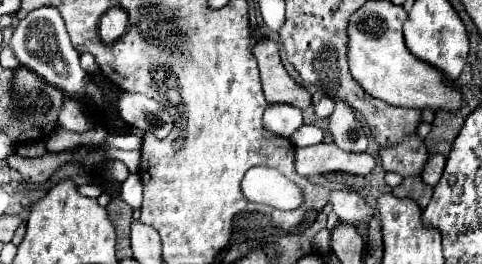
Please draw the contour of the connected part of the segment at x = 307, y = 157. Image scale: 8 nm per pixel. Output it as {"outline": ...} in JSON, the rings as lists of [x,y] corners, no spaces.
{"outline":[[[319,143],[297,149],[295,169],[299,175],[325,175],[325,173],[371,173],[375,159],[367,153],[349,153],[339,149],[335,143]]]}

